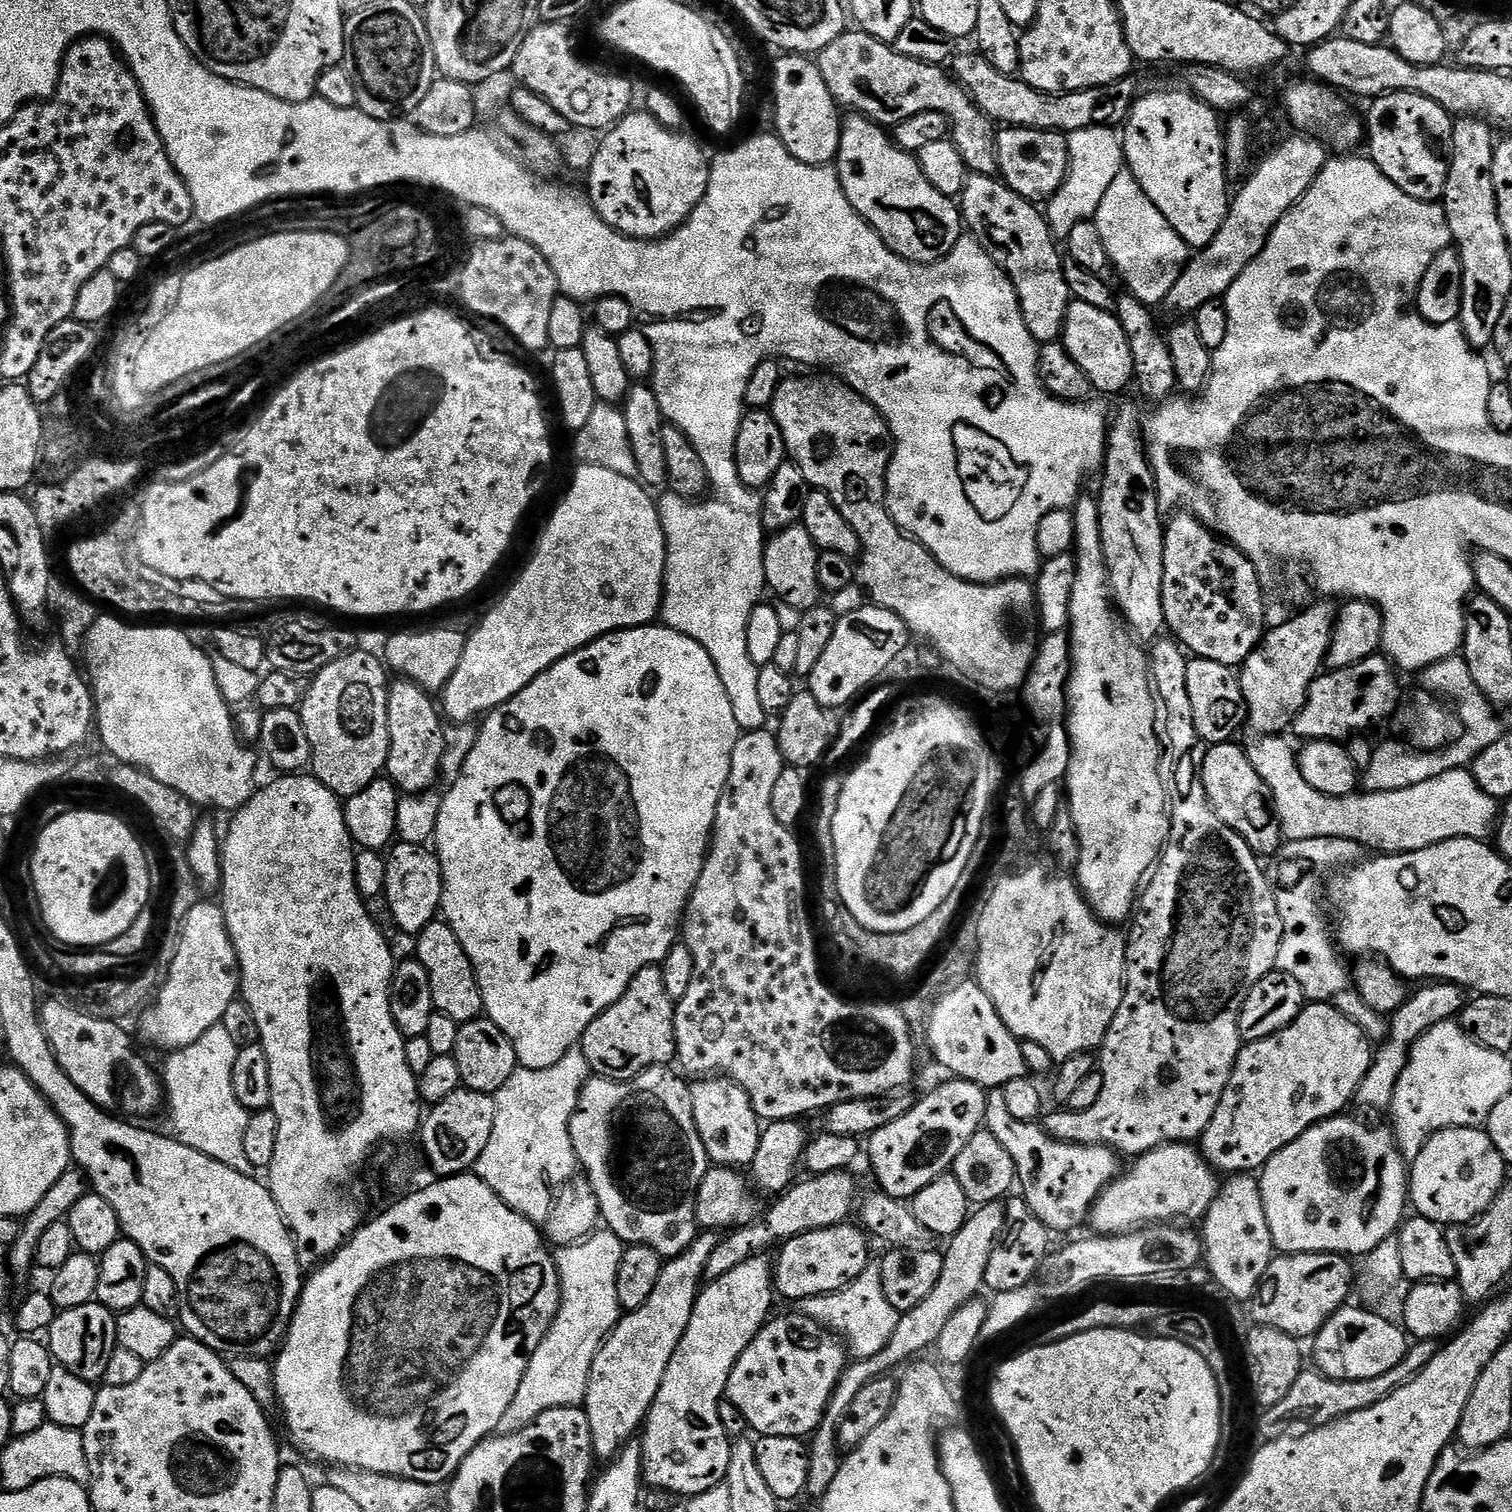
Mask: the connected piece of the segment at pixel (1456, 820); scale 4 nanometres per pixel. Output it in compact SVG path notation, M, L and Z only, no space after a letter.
M1257 735L1256 740L1246 744L1246 751L1254 770L1266 782L1272 795L1280 822L1281 833L1288 840L1305 840L1306 838L1346 838L1358 842L1366 850L1376 854L1395 854L1398 852L1417 852L1426 850L1438 842L1446 842L1454 838L1470 838L1487 841L1498 827L1498 801L1472 777L1468 768L1446 770L1446 774L1438 774L1438 778L1430 778L1430 782L1418 782L1418 786L1406 786L1406 790L1390 790L1389 792L1365 791L1364 796L1324 796L1306 778L1302 778L1302 770L1297 753L1292 752L1290 745L1284 741L1283 735Z

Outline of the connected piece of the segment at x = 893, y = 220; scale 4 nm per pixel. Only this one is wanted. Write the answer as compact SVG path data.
M859 114L849 115L843 121L840 149L834 161L840 185L850 206L880 235L891 252L915 264L933 264L946 258L960 240L962 213L953 197L938 194L930 186L919 159L899 148L893 137L884 132L887 131L881 125Z

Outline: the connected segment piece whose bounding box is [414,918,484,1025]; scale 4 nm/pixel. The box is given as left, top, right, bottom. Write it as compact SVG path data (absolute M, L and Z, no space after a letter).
M437 918L427 924L415 940L414 956L422 962L422 966L426 966L426 974L430 974L430 990L434 990L436 1011L446 1014L446 1018L454 1018L458 1025L481 1019L484 1010L482 990L476 981L474 966L466 950L462 950L462 942L458 942L452 927Z

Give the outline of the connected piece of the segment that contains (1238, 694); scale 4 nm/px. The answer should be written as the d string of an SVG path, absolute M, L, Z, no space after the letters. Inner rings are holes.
M1199 658L1189 659L1186 666L1186 694L1190 694L1190 707L1194 709L1194 726L1205 745L1227 744L1240 727L1245 727L1248 707L1242 694L1240 677L1222 662Z

